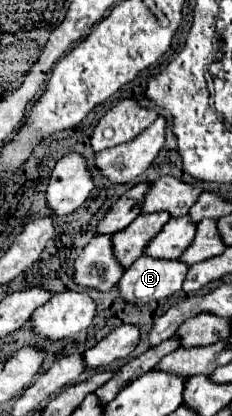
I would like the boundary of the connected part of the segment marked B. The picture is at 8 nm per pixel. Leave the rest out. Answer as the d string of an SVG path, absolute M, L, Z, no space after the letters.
M140 256L118 282L120 296L128 302L162 300L182 290L188 266L182 260Z

